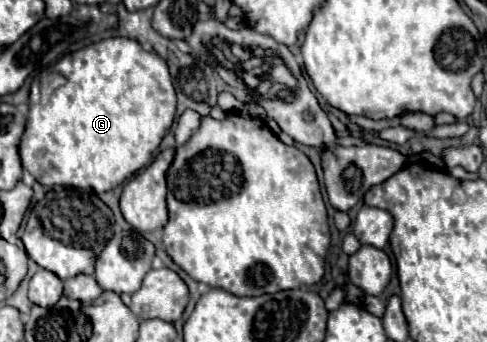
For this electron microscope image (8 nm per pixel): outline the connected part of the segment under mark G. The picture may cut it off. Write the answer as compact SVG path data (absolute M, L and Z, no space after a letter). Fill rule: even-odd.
M107 38L69 52L31 82L29 116L19 144L23 168L45 186L73 186L79 190L95 190L97 194L113 190L137 170L149 166L153 152L173 124L175 104L177 96L165 60L155 52L145 52L131 38Z

